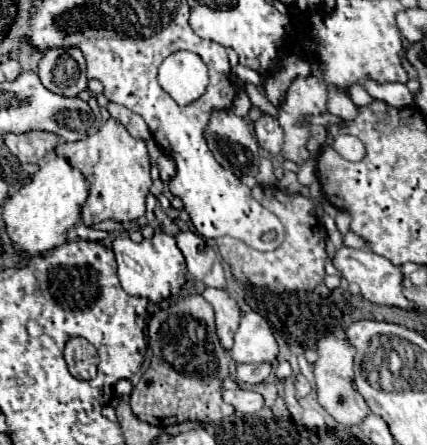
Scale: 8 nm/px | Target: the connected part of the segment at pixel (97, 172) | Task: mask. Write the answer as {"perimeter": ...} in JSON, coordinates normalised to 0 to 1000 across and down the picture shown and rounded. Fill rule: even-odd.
{"perimeter":[[[255,265],[218,306],[204,306],[199,315],[138,324],[129,346],[152,351],[213,409],[208,445],[190,472],[190,490],[204,508],[241,494],[307,499],[340,481],[340,445],[354,422],[344,328],[335,315],[311,310],[279,270]]]}

